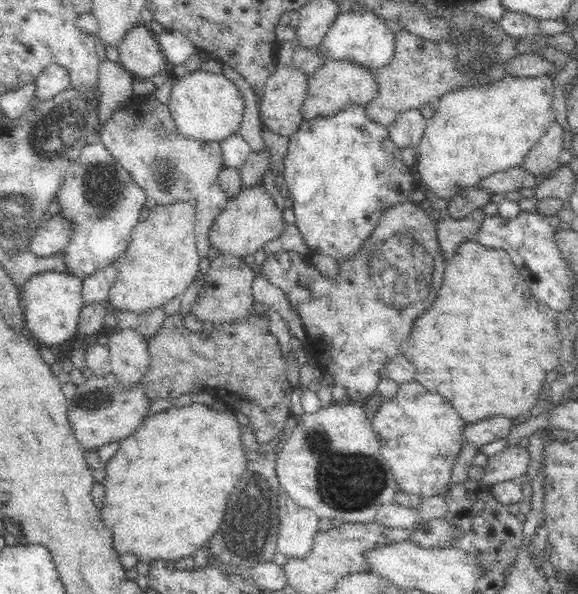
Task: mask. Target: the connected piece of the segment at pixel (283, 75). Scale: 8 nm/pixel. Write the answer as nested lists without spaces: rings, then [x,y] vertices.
[[[293,64],[276,66],[276,70],[267,78],[263,96],[259,97],[261,121],[271,132],[289,137],[297,131],[301,119],[301,107],[307,100],[307,76]]]

